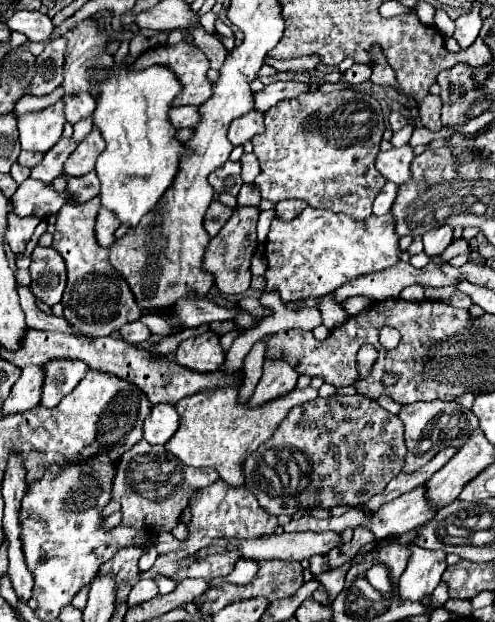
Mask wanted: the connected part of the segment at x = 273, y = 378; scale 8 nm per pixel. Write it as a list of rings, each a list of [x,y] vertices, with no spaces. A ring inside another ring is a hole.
[[[266,360],[264,374],[262,374],[252,398],[248,400],[248,406],[256,408],[256,406],[262,406],[270,400],[276,400],[276,398],[292,392],[296,388],[296,380],[298,380],[298,374],[292,370],[292,366],[288,366],[284,362]]]

